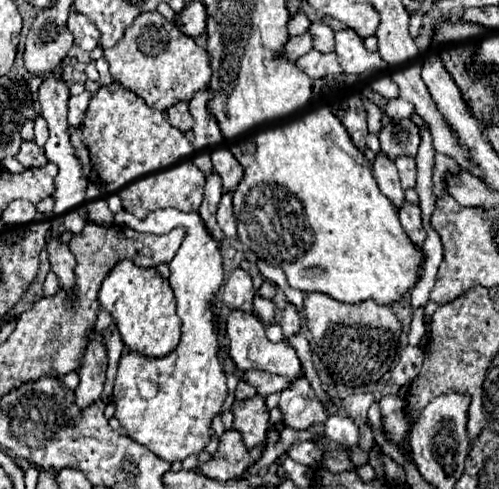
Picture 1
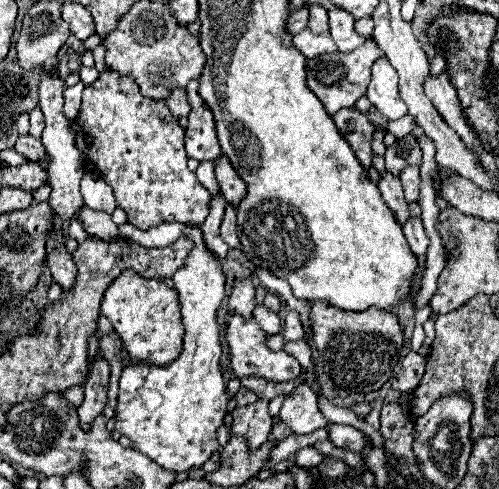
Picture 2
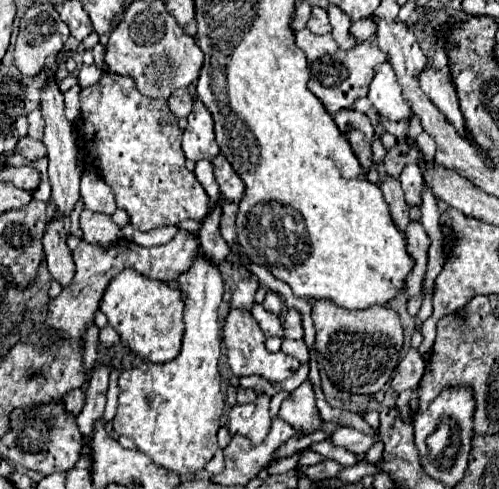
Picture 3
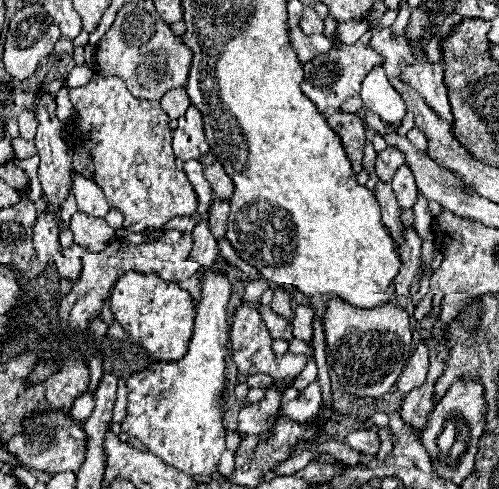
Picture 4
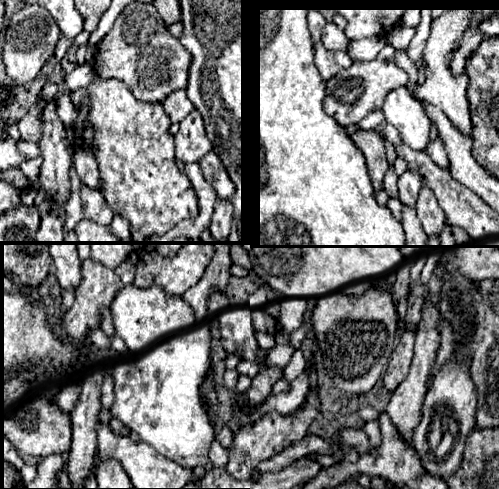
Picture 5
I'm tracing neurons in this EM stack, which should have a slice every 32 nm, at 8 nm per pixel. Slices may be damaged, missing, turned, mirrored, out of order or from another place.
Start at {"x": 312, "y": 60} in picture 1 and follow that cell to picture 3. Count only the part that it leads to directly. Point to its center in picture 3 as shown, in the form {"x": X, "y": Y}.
{"x": 315, "y": 47}

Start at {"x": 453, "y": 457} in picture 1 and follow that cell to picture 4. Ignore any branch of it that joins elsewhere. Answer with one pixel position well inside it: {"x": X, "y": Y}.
{"x": 461, "y": 417}

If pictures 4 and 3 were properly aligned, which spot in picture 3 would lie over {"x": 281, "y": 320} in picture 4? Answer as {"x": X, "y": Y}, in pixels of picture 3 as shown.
{"x": 272, "y": 320}

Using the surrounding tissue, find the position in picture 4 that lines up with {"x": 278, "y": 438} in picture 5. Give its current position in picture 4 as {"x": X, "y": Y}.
{"x": 290, "y": 443}

